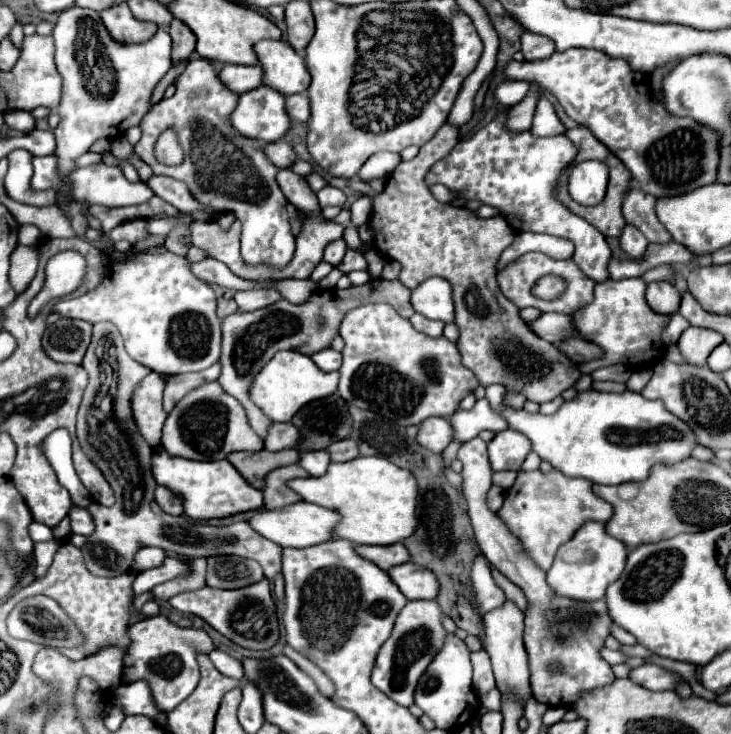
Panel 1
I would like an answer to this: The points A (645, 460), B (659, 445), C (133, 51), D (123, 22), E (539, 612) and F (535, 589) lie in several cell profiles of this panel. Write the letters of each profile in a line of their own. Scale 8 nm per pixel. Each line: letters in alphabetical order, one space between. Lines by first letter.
A B
C
D
E F

